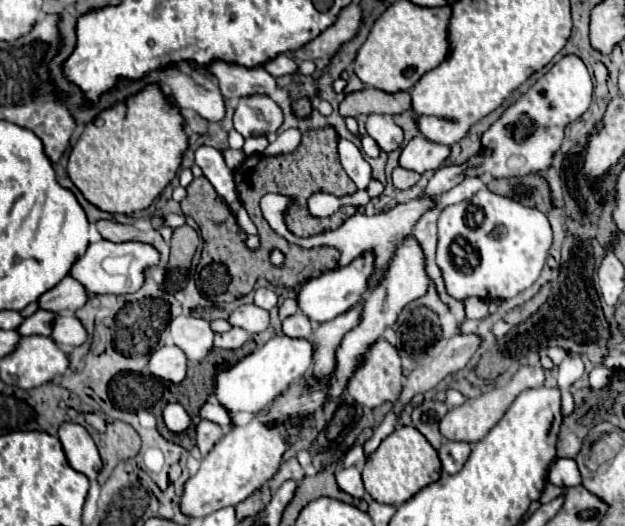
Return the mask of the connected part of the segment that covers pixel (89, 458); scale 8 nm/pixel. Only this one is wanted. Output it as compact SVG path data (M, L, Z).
M66 422L60 426L58 436L64 446L68 464L76 472L82 472L88 480L96 480L98 472L102 470L102 458L86 428L74 422Z

